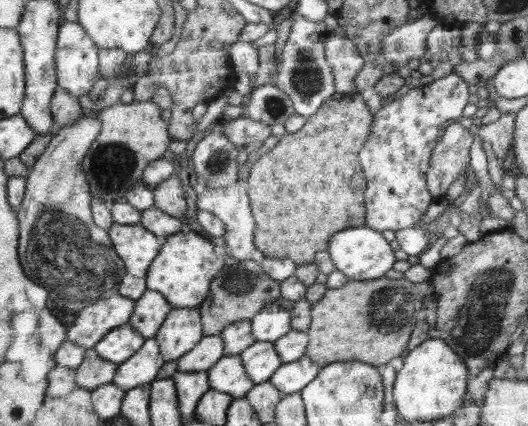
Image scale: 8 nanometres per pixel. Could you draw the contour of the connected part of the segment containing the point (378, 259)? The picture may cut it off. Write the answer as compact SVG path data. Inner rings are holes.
M370 226L352 227L335 233L335 237L331 236L331 249L326 250L329 252L335 269L342 271L350 280L378 279L394 268L395 261L398 261L393 257L393 249L389 247L389 240L385 241L381 231L371 229Z

